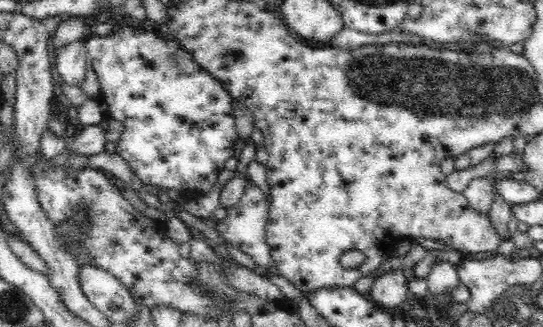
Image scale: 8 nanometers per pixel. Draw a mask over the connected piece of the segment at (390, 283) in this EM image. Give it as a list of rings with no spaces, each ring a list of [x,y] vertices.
[[[392,269],[375,278],[374,285],[367,295],[377,303],[377,306],[393,311],[407,300],[407,284],[403,269]]]

